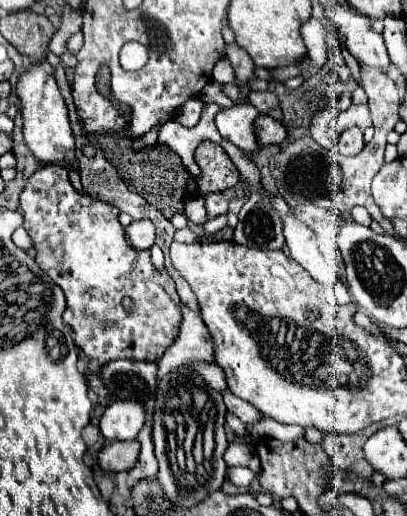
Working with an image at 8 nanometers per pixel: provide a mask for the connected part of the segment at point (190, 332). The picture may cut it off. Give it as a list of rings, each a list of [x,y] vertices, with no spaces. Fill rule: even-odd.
[[[182,306],[180,336],[162,356],[162,360],[158,364],[157,377],[160,379],[164,374],[168,374],[172,368],[178,368],[182,364],[192,364],[192,362],[216,364],[214,340],[210,338],[200,314],[194,314],[188,306]]]

